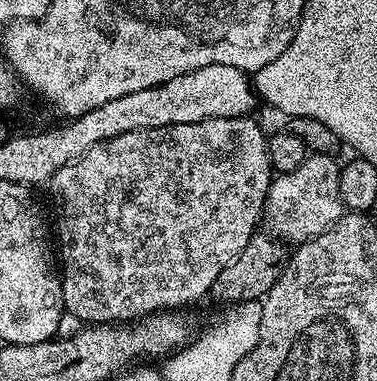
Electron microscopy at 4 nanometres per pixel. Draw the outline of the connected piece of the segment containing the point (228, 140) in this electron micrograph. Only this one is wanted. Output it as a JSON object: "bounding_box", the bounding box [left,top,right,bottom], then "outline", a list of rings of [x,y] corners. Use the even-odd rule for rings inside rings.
{"bounding_box":[47,116,275,325],"outline":[[[252,116],[216,117],[203,119],[199,123],[127,131],[127,135],[115,135],[115,139],[107,139],[91,147],[78,161],[67,167],[59,167],[59,171],[55,171],[53,178],[47,182],[47,190],[49,189],[50,195],[53,196],[53,209],[57,212],[57,241],[61,244],[59,276],[65,312],[77,316],[82,323],[89,325],[133,323],[153,313],[184,310],[184,305],[189,305],[208,294],[211,283],[219,279],[223,267],[231,267],[231,263],[239,259],[243,247],[247,247],[253,234],[258,232],[263,221],[269,183],[275,176],[269,163],[267,133],[264,133],[253,120]]]}

